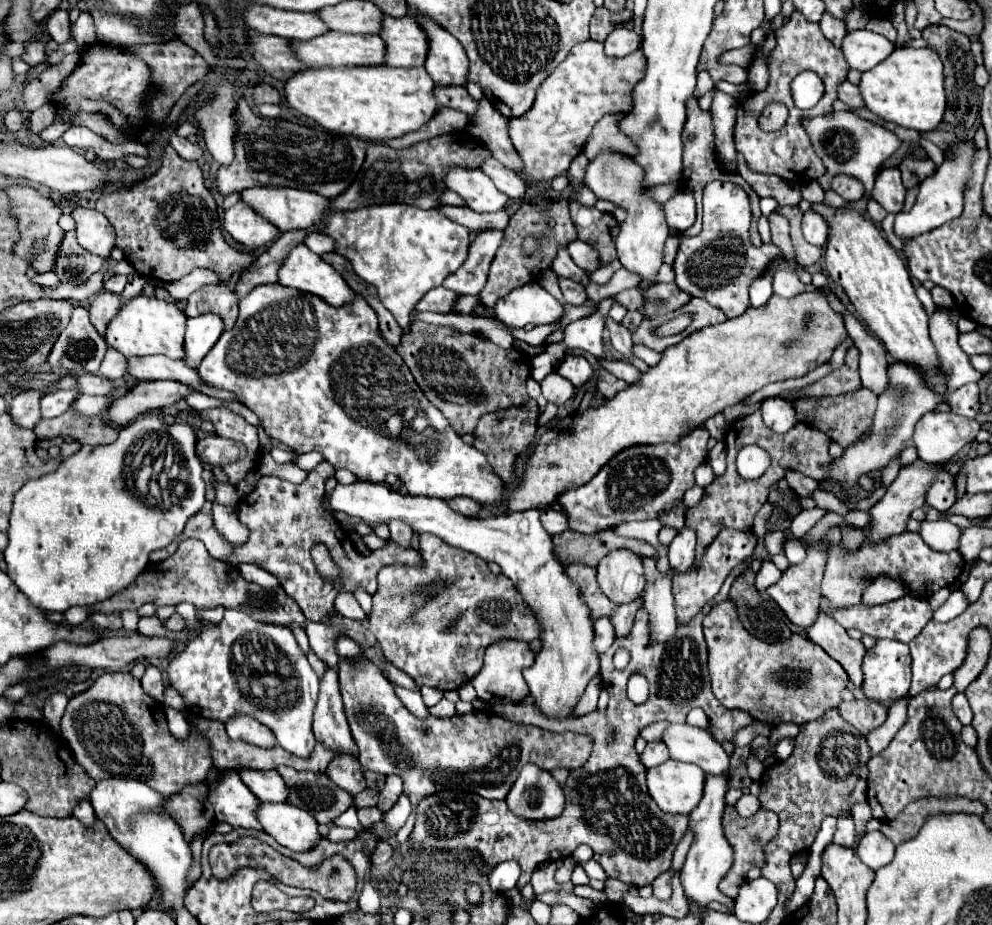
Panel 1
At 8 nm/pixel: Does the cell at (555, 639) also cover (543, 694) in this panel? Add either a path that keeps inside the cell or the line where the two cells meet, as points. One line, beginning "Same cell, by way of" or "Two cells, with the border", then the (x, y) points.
Same cell, by way of (556, 668)

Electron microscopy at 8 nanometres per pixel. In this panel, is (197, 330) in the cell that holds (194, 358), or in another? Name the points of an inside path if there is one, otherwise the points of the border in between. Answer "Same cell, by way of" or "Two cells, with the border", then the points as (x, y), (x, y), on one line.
Same cell, by way of (198, 344)

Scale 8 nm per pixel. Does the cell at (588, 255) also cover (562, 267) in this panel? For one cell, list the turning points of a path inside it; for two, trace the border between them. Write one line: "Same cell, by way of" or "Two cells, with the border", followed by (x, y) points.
Two cells, with the border (566, 248), (570, 256), (572, 257), (574, 264), (576, 264), (578, 268), (581, 268), (587, 275), (589, 275)

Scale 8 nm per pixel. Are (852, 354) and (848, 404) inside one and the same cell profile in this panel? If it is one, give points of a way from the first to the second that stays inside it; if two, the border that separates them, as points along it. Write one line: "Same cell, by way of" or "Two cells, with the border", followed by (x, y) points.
Two cells, with the border (808, 399), (821, 400), (825, 397), (838, 397), (844, 394), (853, 394), (857, 391), (860, 391), (860, 388), (863, 387)

